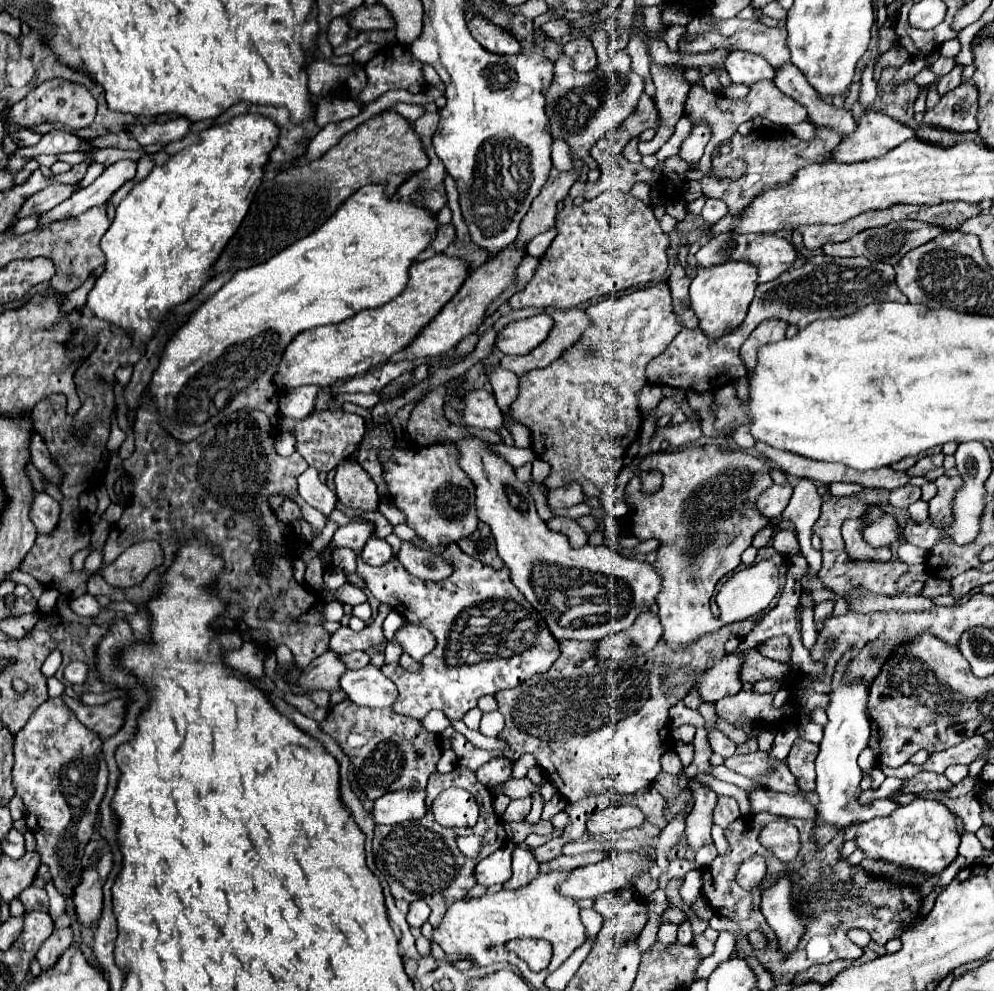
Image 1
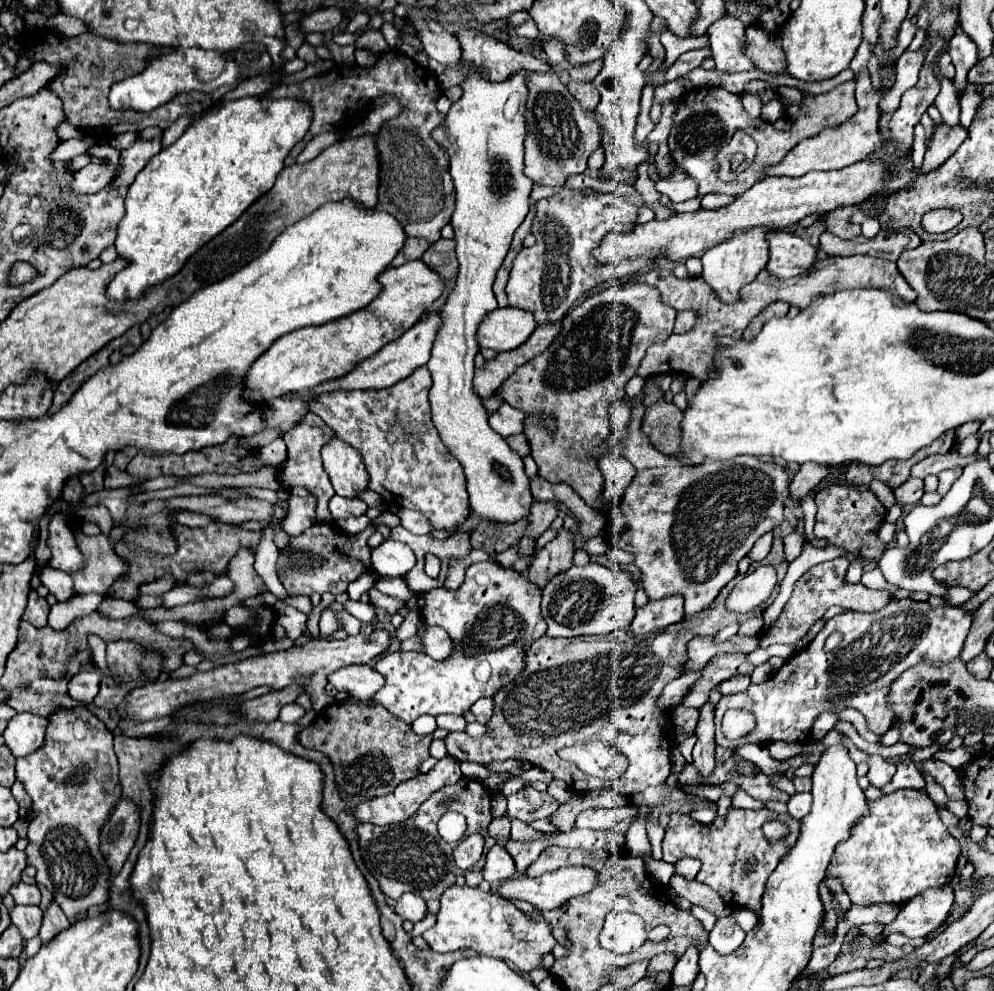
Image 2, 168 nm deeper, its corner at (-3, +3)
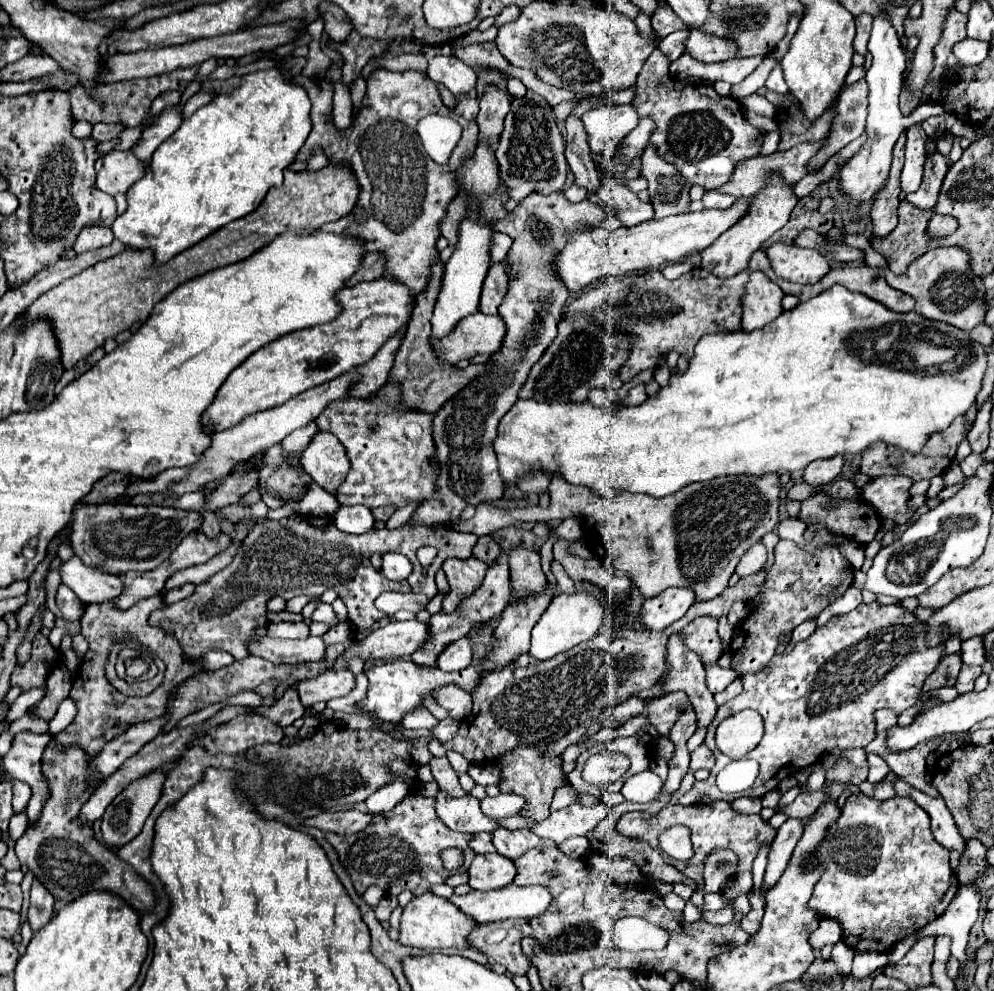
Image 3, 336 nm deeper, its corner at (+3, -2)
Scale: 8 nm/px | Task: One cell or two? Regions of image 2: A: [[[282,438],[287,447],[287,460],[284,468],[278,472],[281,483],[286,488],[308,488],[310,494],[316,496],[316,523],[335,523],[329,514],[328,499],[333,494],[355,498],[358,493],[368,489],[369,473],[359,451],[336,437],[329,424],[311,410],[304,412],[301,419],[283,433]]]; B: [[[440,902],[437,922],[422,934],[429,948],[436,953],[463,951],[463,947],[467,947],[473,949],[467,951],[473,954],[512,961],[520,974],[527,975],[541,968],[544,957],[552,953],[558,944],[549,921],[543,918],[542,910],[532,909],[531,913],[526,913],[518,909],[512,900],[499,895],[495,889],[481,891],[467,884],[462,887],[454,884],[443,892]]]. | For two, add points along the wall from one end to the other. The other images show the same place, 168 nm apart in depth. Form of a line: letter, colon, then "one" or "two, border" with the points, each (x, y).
A: two, border (335, 436), (320, 449), (322, 467), (335, 493)
B: one

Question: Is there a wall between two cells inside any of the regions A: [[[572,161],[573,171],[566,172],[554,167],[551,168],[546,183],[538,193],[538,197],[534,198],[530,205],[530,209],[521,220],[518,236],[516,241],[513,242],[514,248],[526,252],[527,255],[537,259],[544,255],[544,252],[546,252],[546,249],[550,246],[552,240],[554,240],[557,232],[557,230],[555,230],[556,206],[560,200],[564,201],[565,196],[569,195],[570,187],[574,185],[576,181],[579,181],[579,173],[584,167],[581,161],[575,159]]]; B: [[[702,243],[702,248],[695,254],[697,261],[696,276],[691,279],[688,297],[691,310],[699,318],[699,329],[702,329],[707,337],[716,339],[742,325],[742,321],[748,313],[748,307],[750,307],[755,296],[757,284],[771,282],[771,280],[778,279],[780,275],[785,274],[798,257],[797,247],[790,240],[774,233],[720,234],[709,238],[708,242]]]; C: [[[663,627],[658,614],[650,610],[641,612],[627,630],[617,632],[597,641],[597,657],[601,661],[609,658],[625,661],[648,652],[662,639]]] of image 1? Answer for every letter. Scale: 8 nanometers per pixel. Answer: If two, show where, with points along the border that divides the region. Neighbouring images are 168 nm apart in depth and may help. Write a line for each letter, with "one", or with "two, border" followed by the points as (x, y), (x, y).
A: two, border (554, 227), (538, 233), (526, 245), (526, 251)
B: two, border (697, 266), (715, 265), (729, 258), (745, 259), (757, 268), (756, 279), (759, 282)
C: one

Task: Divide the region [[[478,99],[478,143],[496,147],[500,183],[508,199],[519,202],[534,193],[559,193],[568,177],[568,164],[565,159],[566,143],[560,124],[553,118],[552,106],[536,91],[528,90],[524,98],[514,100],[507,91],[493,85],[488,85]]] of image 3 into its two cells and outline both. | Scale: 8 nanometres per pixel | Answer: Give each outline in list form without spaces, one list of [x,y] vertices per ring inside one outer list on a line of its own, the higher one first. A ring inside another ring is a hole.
[[[488,85],[478,99],[480,107],[476,116],[478,143],[495,146],[500,142],[504,120],[511,109],[512,97],[507,91]]]
[[[528,90],[524,98],[512,99],[511,109],[504,120],[500,142],[495,145],[496,164],[500,183],[508,199],[519,202],[530,194],[559,193],[568,177],[565,159],[566,143],[560,124],[553,118],[552,106],[536,91]]]

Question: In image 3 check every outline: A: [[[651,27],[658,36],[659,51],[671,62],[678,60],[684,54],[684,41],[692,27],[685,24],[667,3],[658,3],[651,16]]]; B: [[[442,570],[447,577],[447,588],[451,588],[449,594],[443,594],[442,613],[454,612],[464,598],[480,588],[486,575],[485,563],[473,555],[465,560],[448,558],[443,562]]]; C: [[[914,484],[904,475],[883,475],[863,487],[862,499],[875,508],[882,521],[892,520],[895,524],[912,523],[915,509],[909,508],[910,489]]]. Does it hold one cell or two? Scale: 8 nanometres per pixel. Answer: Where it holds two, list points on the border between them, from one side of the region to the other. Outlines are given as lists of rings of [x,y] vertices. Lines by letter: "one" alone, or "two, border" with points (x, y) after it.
A: two, border (688, 31), (685, 28), (678, 29), (658, 40)
B: one
C: one

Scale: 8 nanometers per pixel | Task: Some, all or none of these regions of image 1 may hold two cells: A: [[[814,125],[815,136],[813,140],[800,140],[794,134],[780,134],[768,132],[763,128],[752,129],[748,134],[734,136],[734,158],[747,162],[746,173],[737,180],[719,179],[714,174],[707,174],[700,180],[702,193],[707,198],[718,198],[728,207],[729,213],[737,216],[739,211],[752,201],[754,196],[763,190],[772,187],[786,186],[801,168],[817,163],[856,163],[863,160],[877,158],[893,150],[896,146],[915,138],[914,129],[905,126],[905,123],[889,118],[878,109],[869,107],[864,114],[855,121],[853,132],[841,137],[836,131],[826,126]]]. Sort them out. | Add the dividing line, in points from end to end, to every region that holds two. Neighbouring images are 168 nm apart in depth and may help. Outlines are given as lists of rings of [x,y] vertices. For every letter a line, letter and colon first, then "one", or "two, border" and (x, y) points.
A: two, border (841, 137), (840, 141), (831, 151), (830, 156), (824, 161)

